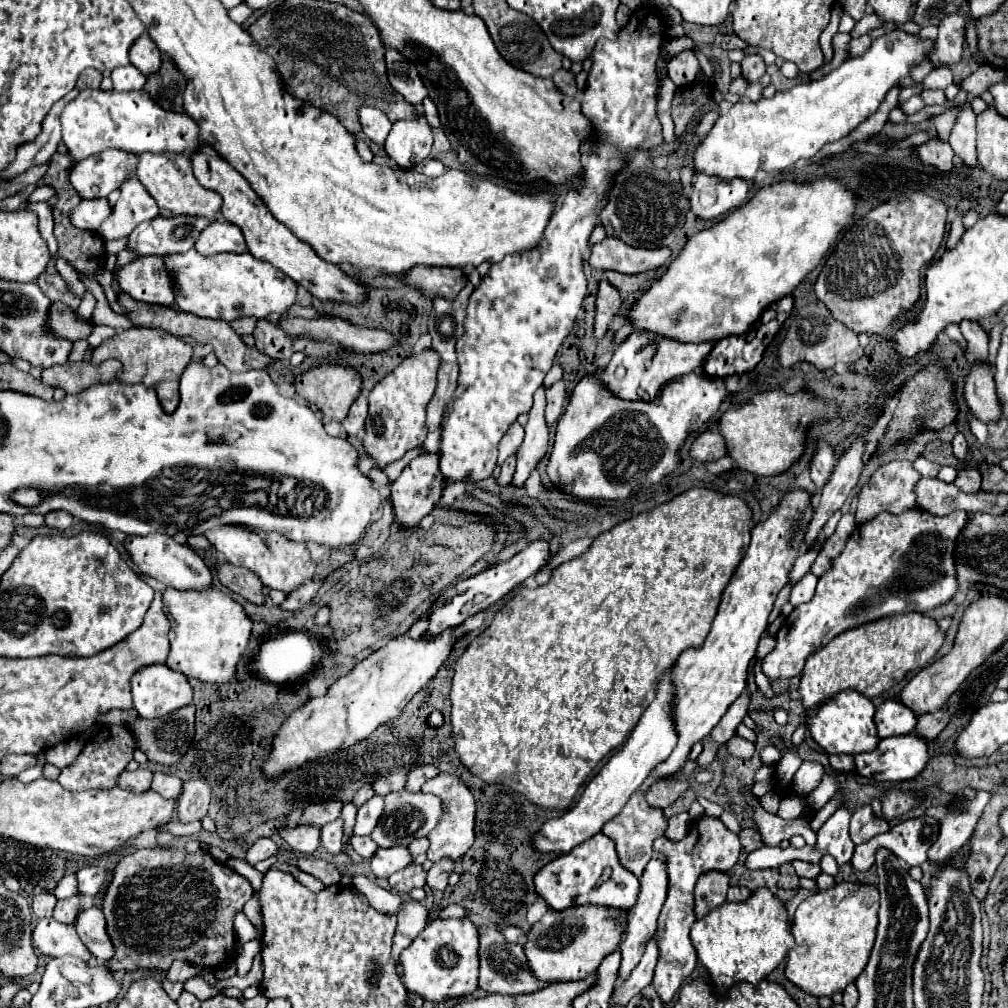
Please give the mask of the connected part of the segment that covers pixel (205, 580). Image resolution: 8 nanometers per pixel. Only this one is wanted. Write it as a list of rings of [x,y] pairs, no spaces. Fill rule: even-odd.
[[[145,535],[145,537],[129,537],[125,541],[127,551],[133,557],[133,563],[139,567],[141,573],[165,583],[167,587],[173,589],[183,589],[183,591],[205,591],[213,585],[213,573],[211,569],[205,565],[203,557],[199,557],[191,547],[177,543],[175,539],[167,537],[167,535]]]

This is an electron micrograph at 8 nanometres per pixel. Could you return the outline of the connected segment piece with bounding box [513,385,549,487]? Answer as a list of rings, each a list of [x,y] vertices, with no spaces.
[[[541,385],[533,399],[533,407],[529,411],[529,421],[525,425],[525,439],[517,451],[517,471],[513,477],[513,485],[523,485],[531,473],[531,469],[541,461],[549,443],[549,429],[545,421],[545,385]]]

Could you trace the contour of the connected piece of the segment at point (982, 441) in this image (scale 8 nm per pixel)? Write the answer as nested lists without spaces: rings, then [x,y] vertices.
[[[969,415],[969,427],[971,427],[971,433],[977,437],[979,445],[987,445],[987,425],[981,423],[979,419],[975,419],[973,415]]]

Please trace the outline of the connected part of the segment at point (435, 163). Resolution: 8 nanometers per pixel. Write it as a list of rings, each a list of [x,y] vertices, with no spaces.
[[[429,159],[423,167],[421,167],[421,173],[427,175],[427,177],[439,177],[445,173],[445,165],[439,161],[439,159]]]

